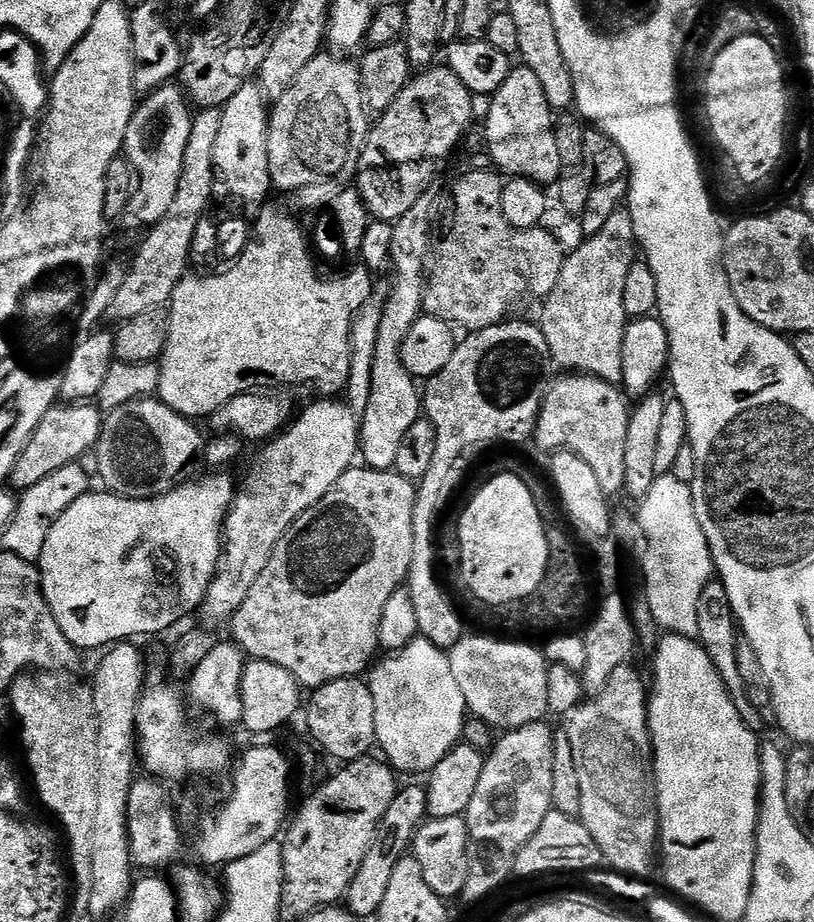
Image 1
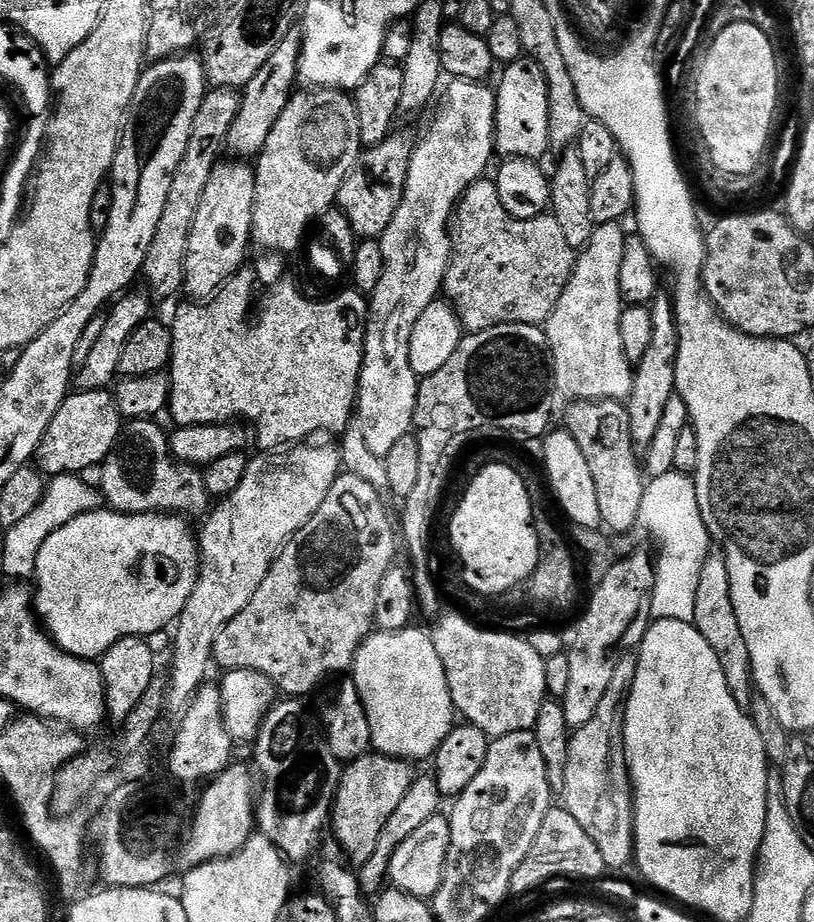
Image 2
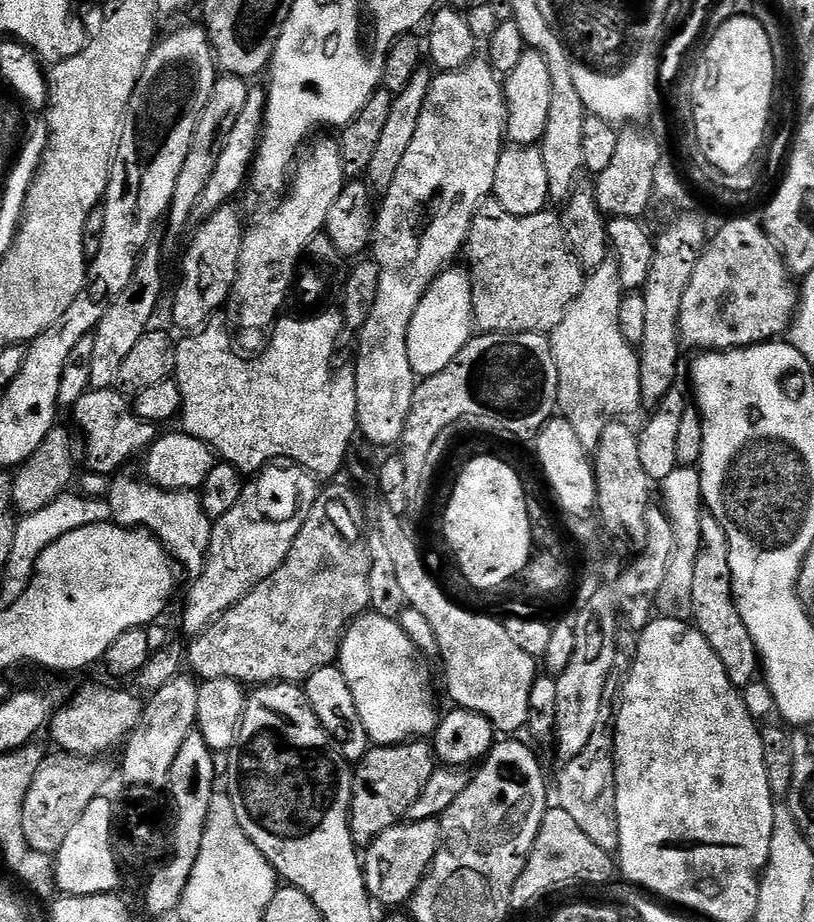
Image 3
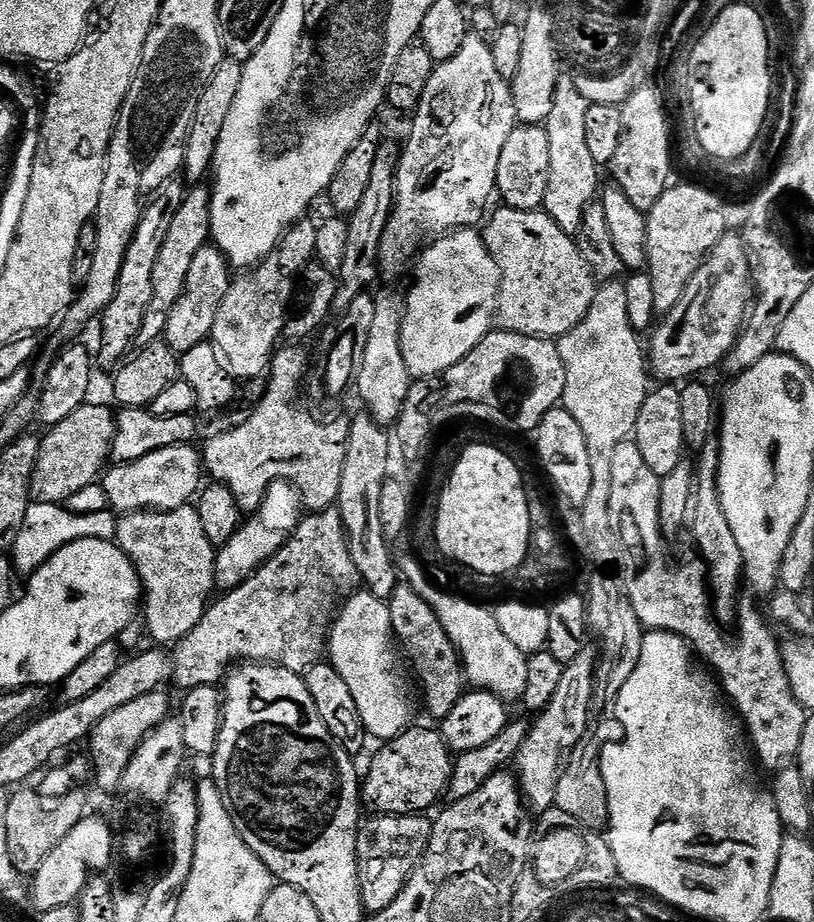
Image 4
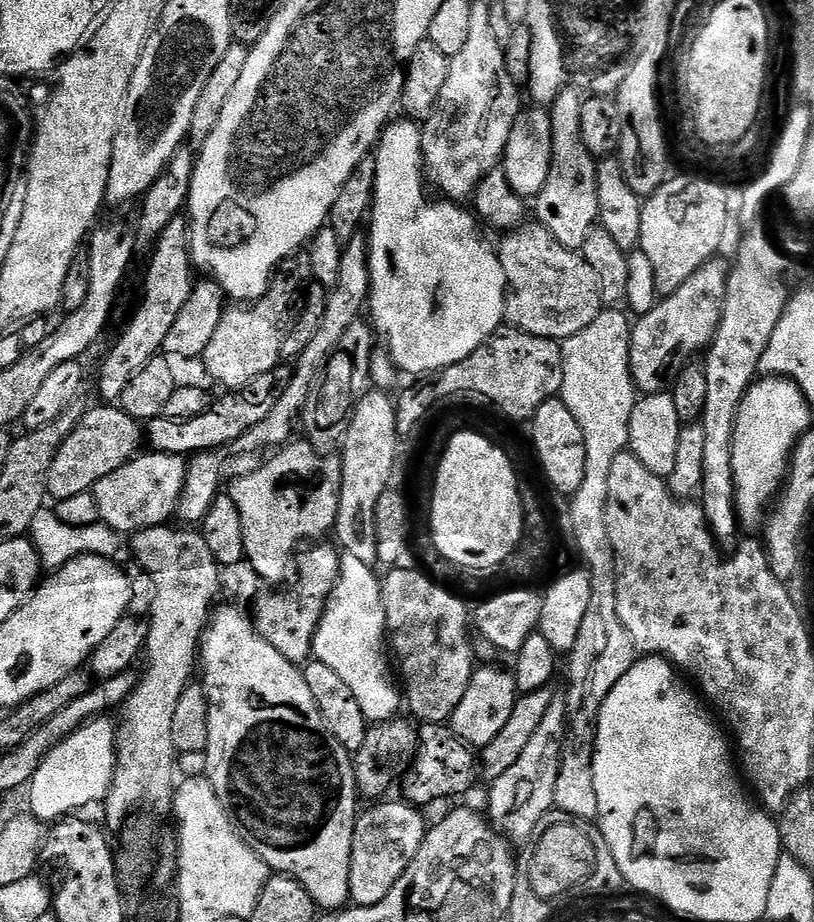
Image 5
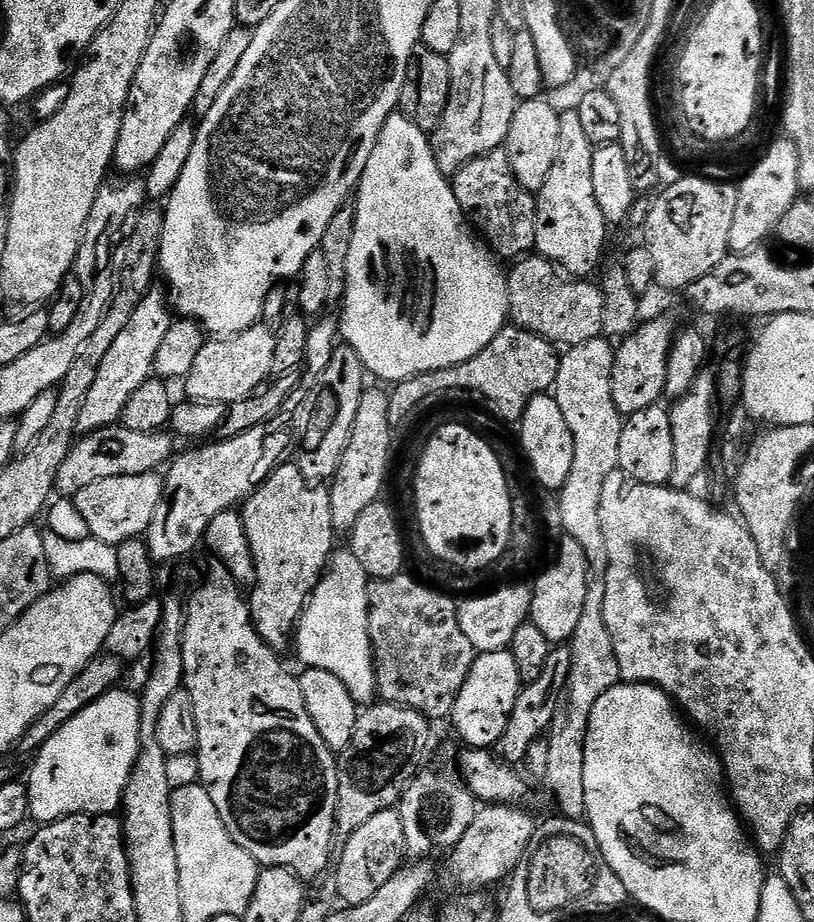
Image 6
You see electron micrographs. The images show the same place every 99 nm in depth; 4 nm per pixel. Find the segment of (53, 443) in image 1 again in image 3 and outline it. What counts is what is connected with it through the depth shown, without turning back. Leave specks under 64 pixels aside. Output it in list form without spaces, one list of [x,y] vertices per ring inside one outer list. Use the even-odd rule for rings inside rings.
[[[92,388],[82,394],[76,404],[71,405],[70,412],[84,435],[85,446],[88,447],[88,468],[100,476],[111,477],[119,473],[123,469],[120,467],[135,452],[143,453],[151,448],[152,441],[158,435],[157,425],[138,418],[129,397],[116,388]]]

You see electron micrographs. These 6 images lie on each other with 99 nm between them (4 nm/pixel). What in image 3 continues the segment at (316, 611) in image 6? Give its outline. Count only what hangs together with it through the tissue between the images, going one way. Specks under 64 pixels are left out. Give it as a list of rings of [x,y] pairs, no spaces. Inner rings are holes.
[[[369,611],[348,625],[340,642],[338,667],[342,670],[342,674],[346,674],[346,686],[350,686],[350,694],[354,694],[354,703],[358,705],[358,715],[362,717],[362,726],[366,726],[366,734],[373,745],[406,744],[410,740],[428,738],[435,733],[436,726],[440,723],[441,713],[436,712],[436,692],[432,689],[432,676],[428,673],[428,668],[424,663],[426,663],[425,657],[416,649],[414,642],[406,638],[406,630],[402,630],[399,619],[382,618],[378,613]]]

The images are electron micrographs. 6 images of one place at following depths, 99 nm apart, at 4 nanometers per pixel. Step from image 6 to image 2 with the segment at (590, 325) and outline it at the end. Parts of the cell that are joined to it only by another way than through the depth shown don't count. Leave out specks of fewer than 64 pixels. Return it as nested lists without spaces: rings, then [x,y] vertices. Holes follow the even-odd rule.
[[[485,178],[474,182],[465,190],[464,196],[460,199],[460,203],[454,213],[452,261],[448,264],[448,269],[444,275],[442,292],[448,303],[452,305],[453,310],[455,310],[457,318],[460,319],[460,327],[465,333],[490,330],[494,326],[502,326],[503,324],[535,324],[540,326],[548,321],[550,314],[554,310],[554,306],[558,306],[558,298],[562,298],[562,290],[566,290],[566,286],[570,282],[570,274],[576,265],[576,258],[577,253],[566,243],[566,237],[562,235],[558,222],[551,214],[545,214],[538,218],[530,218],[529,220],[514,218],[508,213],[506,206],[502,206],[502,198],[498,198],[495,179]]]

